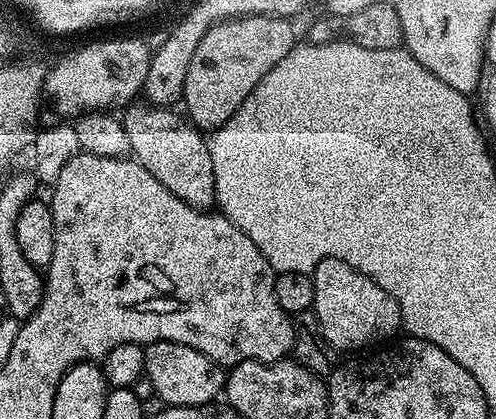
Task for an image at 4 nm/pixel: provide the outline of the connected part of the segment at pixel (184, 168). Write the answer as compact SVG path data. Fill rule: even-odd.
M142 103L131 105L121 120L129 135L130 156L177 195L189 207L210 210L215 205L215 180L213 179L213 159L209 155L208 138L196 129L186 116L179 117L171 107Z

